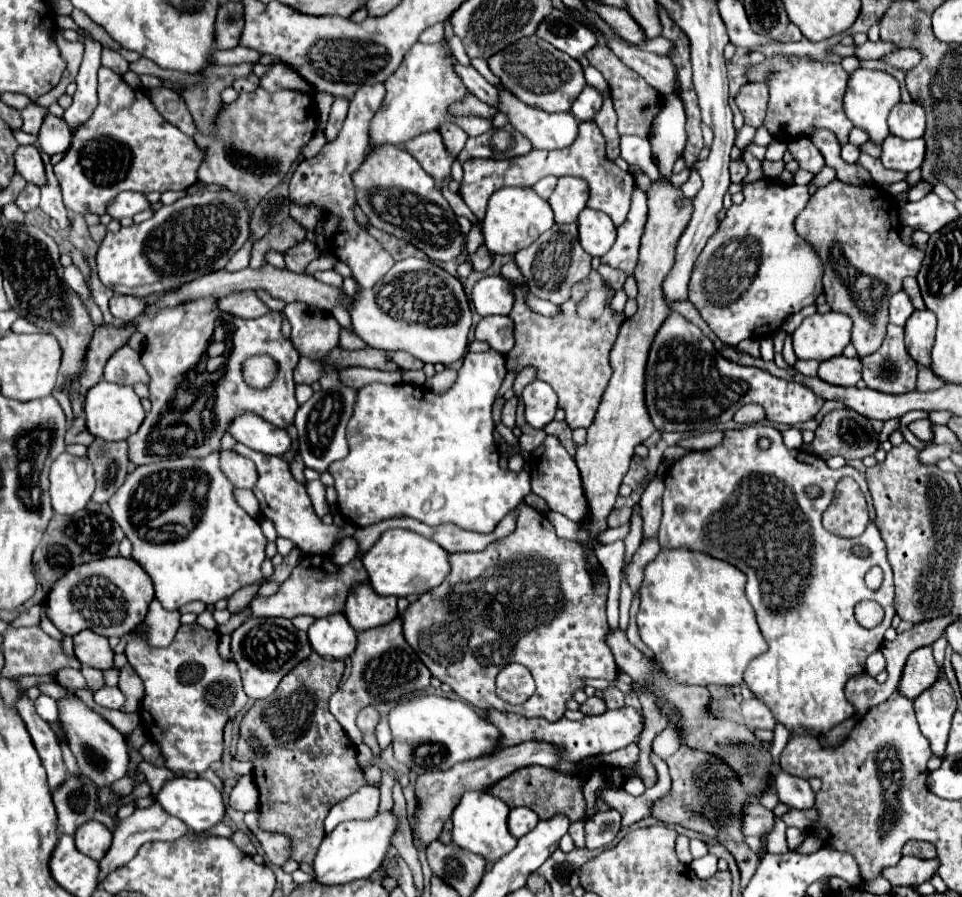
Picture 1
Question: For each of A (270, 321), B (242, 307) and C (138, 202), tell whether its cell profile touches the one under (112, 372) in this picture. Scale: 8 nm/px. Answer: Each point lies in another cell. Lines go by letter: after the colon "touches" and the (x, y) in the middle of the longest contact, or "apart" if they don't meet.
A: touches (144, 368)
B: apart
C: apart

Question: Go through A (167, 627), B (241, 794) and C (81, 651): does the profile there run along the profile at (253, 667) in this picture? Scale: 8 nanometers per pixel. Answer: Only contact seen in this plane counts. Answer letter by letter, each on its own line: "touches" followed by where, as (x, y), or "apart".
A: apart
B: apart
C: apart

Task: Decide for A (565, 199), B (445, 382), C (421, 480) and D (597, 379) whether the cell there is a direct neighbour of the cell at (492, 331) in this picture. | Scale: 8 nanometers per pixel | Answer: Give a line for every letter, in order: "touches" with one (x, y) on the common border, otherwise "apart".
A: apart
B: apart
C: touches (497, 351)
D: touches (513, 334)

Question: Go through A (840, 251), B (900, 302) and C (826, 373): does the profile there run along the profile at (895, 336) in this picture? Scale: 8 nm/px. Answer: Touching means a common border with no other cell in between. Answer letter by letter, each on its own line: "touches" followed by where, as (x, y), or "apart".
A: touches (881, 344)
B: touches (895, 323)
C: touches (862, 368)

